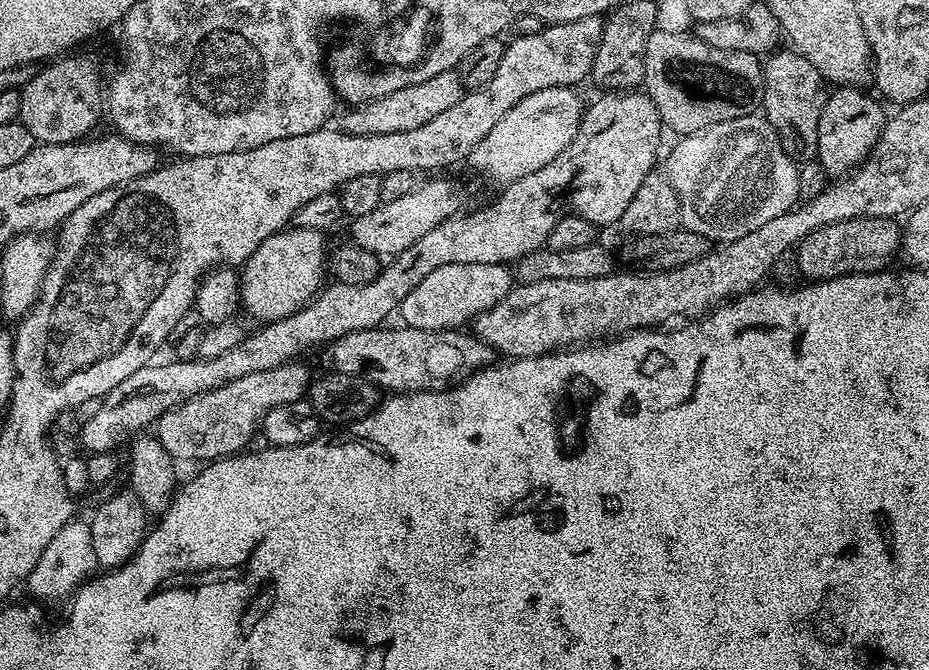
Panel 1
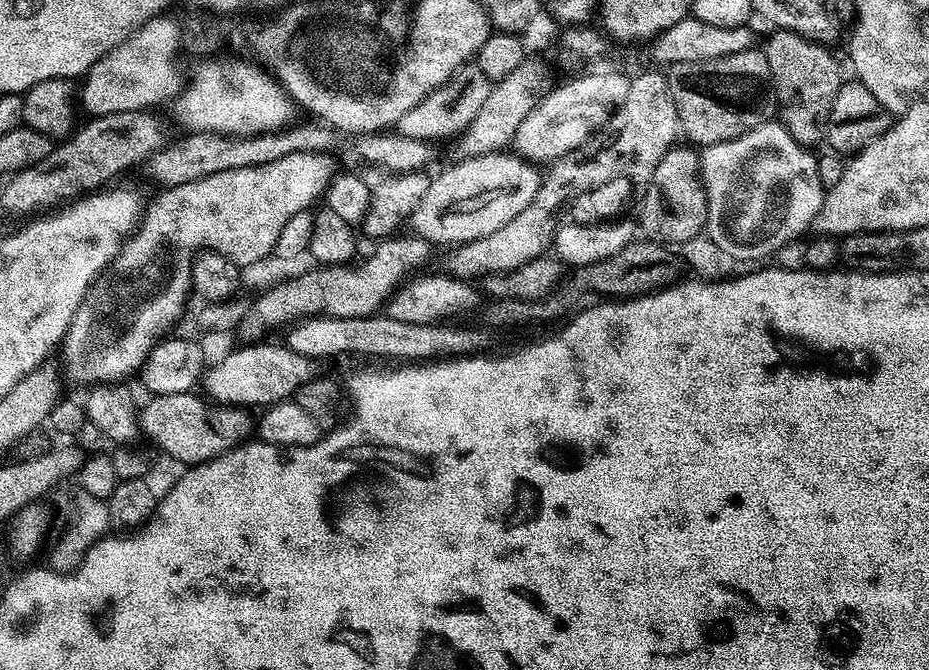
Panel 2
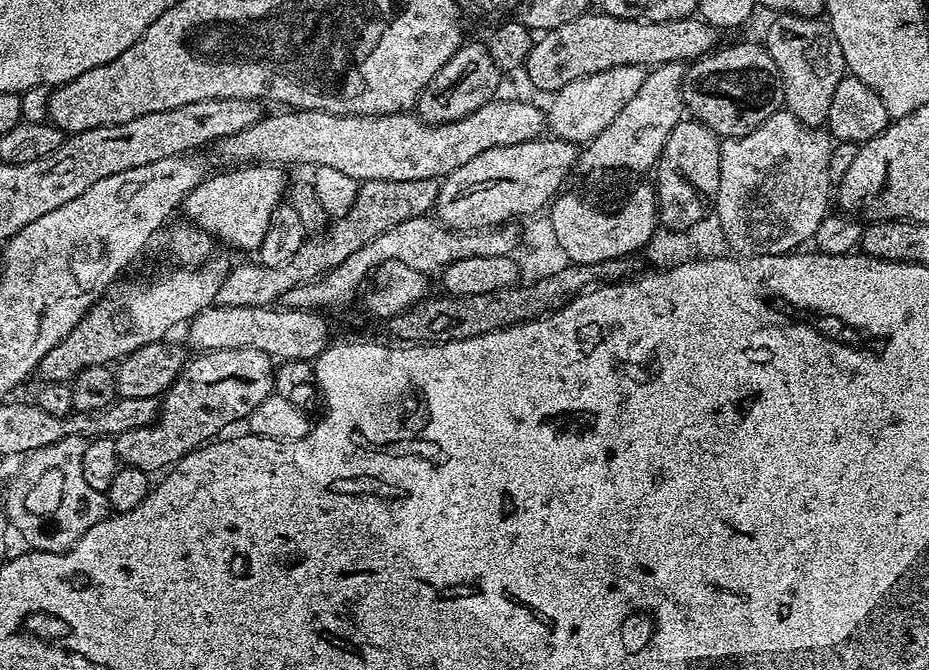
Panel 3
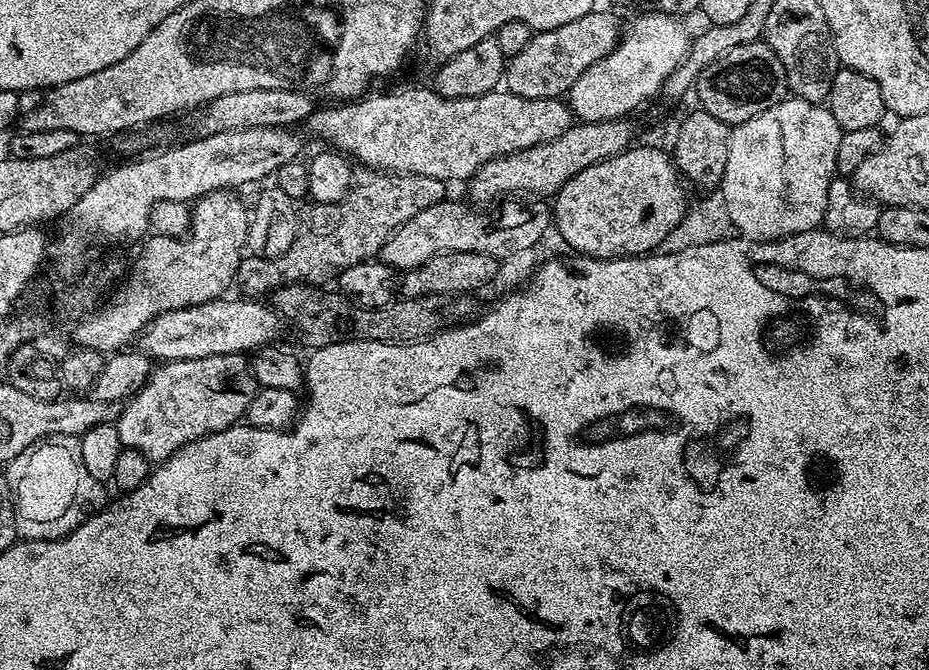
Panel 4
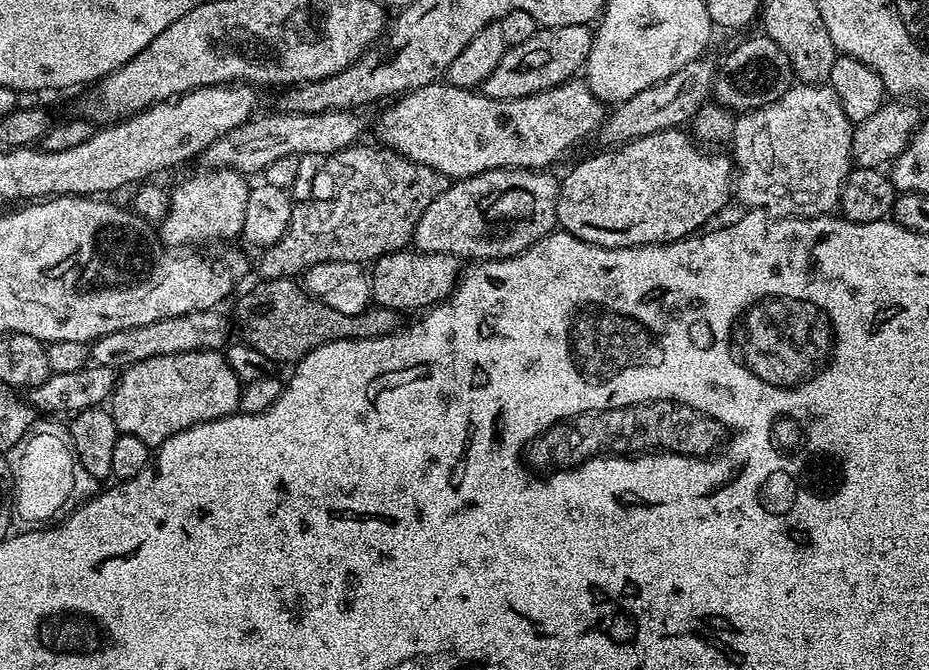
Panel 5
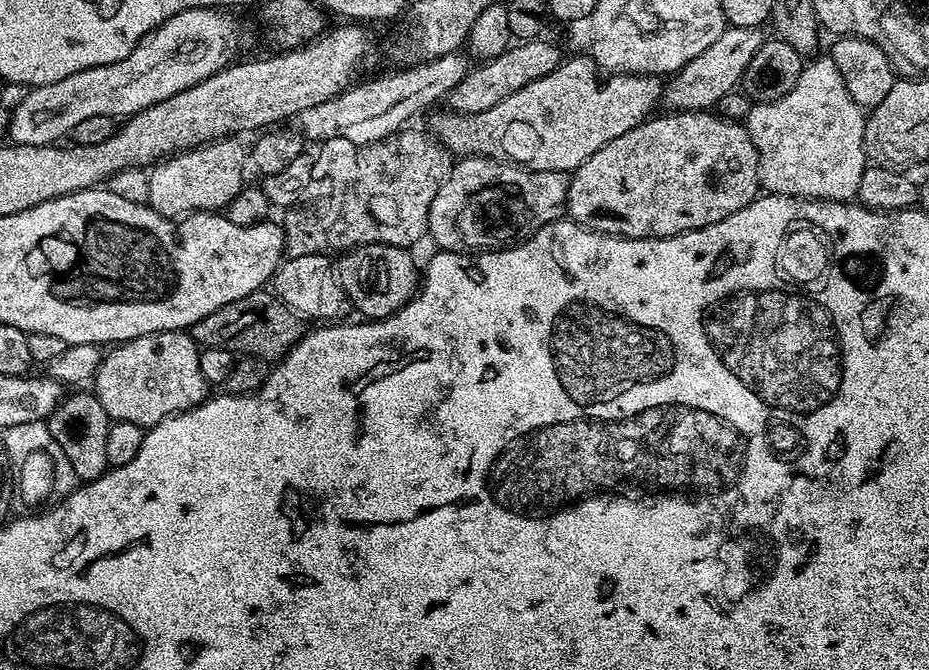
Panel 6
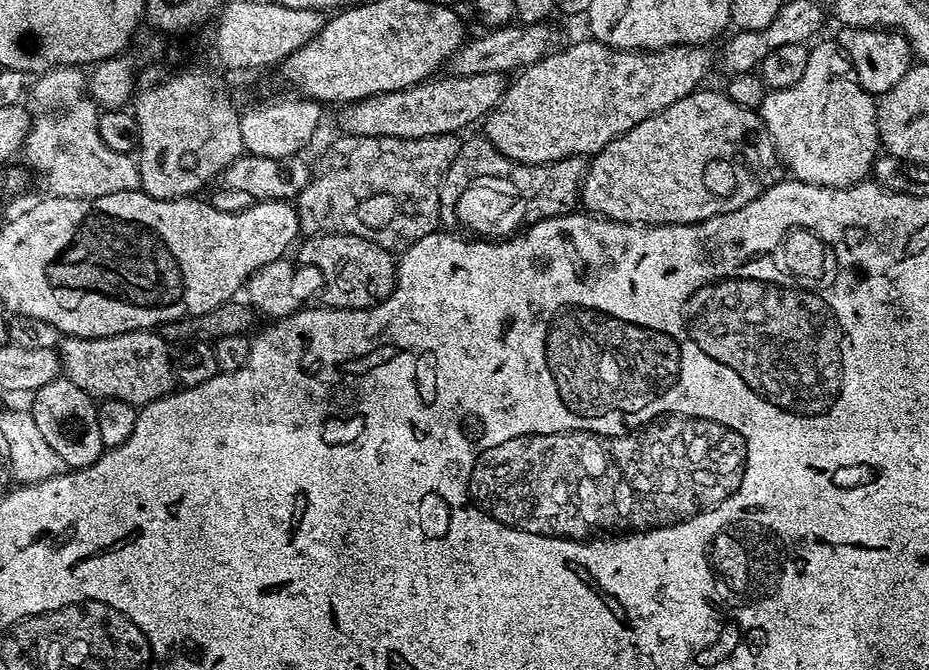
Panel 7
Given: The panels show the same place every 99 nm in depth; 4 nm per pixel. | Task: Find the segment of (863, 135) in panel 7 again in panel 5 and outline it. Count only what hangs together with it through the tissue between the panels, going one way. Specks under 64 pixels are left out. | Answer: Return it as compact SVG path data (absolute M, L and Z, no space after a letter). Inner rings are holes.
M801 84L788 89L786 94L782 94L782 98L778 98L775 104L768 104L764 108L756 108L753 112L746 112L736 117L736 125L734 126L734 134L730 145L731 155L734 157L734 196L738 201L741 200L745 205L745 209L763 208L765 210L790 210L791 215L801 218L811 218L814 216L827 216L837 211L840 203L840 195L842 194L842 186L844 180L848 177L848 173L852 171L854 165L852 163L852 129L854 125L852 121L846 118L846 114L842 110L842 106L838 102L838 98L833 94L831 87L821 86L819 84Z

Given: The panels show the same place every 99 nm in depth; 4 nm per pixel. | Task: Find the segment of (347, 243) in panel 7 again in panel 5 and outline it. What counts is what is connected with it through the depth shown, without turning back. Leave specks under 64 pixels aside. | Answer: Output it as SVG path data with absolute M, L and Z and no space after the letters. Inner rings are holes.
M397 250L378 257L370 268L373 305L392 308L395 312L407 314L415 308L427 310L442 300L448 299L456 290L462 275L461 257L437 252L419 250Z

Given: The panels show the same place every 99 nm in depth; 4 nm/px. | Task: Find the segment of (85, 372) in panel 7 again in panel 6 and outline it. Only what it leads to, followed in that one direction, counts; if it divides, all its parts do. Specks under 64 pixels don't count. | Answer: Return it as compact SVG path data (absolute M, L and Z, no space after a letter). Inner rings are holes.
M187 331L155 332L117 343L112 347L116 348L103 353L94 381L94 394L102 402L102 410L106 410L109 421L134 422L140 428L147 430L162 422L167 416L190 410L208 399L210 385L202 376L201 347Z

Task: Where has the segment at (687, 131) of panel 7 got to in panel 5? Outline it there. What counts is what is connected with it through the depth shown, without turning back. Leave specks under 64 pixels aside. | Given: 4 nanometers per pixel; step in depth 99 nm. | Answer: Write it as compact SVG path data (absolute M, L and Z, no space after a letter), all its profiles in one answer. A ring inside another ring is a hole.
M671 128L665 132L655 132L649 136L643 136L632 140L628 144L617 144L607 150L600 150L597 156L588 156L580 160L560 180L560 193L558 194L558 206L556 207L556 222L563 231L576 236L579 240L585 240L596 244L600 248L641 248L647 244L672 244L675 240L682 240L686 236L699 233L705 227L704 224L711 216L716 216L731 201L734 196L734 164L727 155L711 156L711 151L705 150L692 139L687 131L680 128Z

